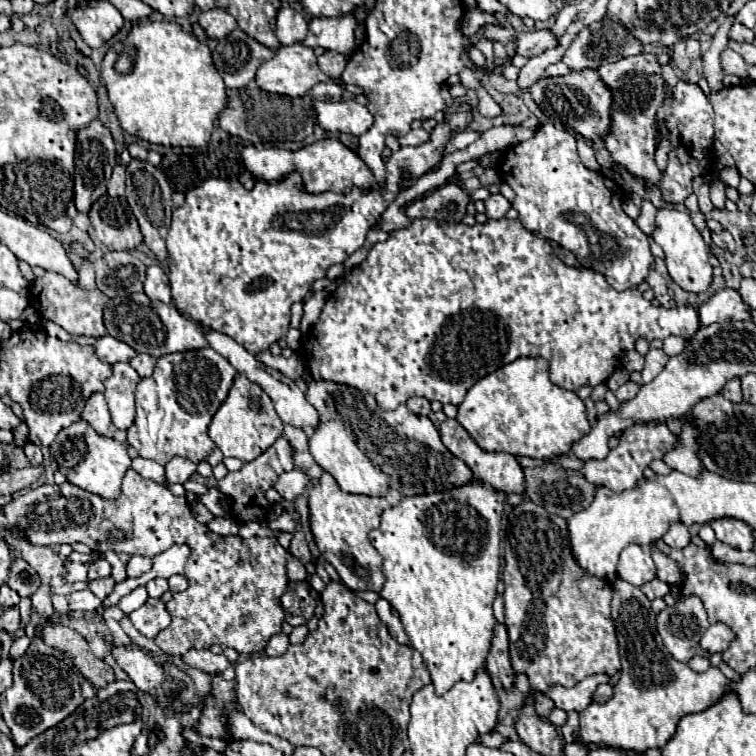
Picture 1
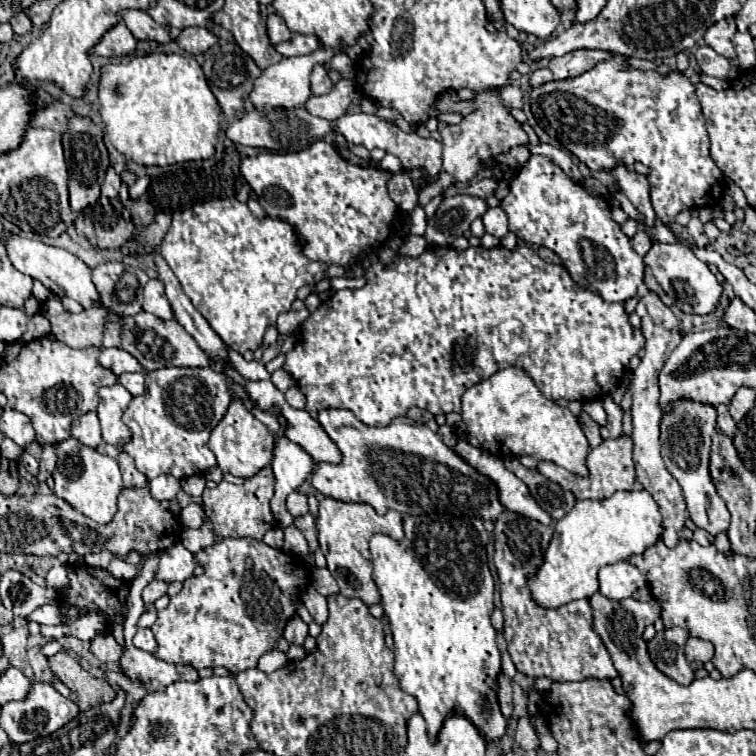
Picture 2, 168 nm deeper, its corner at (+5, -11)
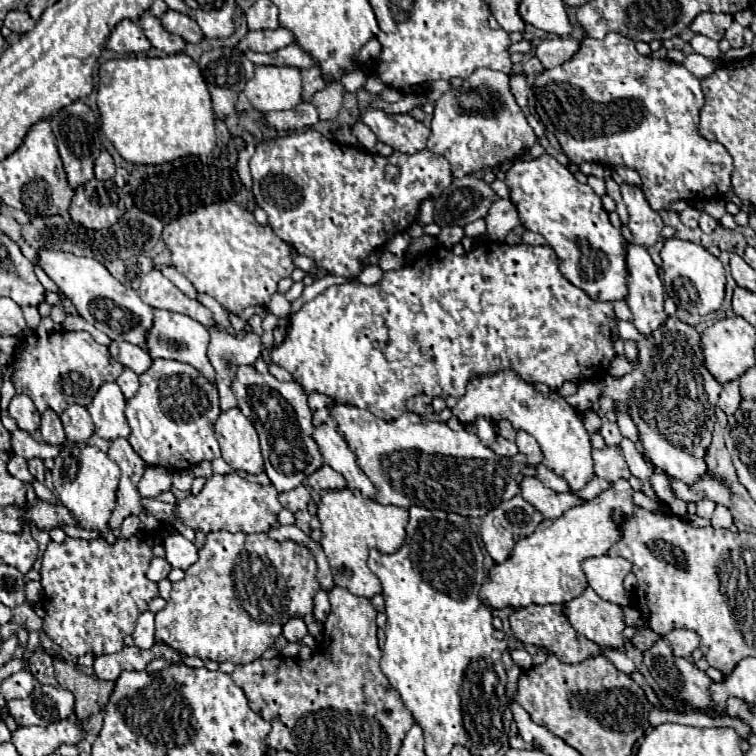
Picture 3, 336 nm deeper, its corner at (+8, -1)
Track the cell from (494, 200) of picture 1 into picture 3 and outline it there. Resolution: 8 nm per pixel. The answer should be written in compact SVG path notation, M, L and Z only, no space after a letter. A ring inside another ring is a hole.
M497 200L491 206L485 222L487 222L487 236L491 240L497 240L497 242L503 242L505 236L515 226L521 224L519 222L519 214L517 214L517 210L515 210L515 206L513 206L511 200Z

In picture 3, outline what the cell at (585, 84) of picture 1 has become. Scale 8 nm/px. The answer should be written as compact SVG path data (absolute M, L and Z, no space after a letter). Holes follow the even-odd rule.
M607 34L603 40L595 40L595 38L583 38L579 50L575 52L575 56L571 60L567 60L563 66L557 66L553 70L545 70L537 76L535 80L535 96L541 102L541 106L545 108L547 116L551 118L553 126L555 126L555 138L561 144L563 154L569 158L569 162L573 164L583 164L583 162L595 162L595 164L603 164L607 168L613 166L625 166L625 168L633 168L641 180L643 180L643 194L649 202L649 206L653 210L667 210L671 202L675 200L689 200L689 202L703 202L703 200L713 200L713 198L723 198L729 190L731 190L731 174L733 174L733 158L727 152L727 148L719 142L711 142L705 140L699 134L699 110L703 106L703 92L699 86L699 78L693 76L683 64L671 62L671 60L659 60L659 58L651 58L651 56L641 56L635 50L635 42L627 36L621 34Z

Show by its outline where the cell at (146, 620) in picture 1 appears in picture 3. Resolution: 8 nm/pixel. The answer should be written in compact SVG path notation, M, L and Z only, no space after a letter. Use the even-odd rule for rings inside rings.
M147 610L137 618L133 640L135 640L135 646L139 646L143 650L149 650L155 644L155 616L153 616L153 612Z

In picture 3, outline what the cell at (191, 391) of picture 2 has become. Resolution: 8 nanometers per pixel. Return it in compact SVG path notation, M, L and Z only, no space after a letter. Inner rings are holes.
M153 360L153 366L139 376L139 392L127 402L125 414L131 428L129 444L149 466L163 466L167 470L187 470L203 460L215 460L221 456L219 444L213 432L215 418L219 418L219 394L193 366L175 360Z

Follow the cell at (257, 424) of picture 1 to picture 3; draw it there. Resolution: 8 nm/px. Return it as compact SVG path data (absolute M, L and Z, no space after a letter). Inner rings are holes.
M239 408L221 412L215 422L215 436L221 444L223 460L233 470L243 470L247 474L263 472L259 436Z

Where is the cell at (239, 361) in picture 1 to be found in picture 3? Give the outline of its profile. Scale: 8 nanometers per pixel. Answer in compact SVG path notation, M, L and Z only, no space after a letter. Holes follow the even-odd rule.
M323 424L323 426L315 428L313 438L319 444L325 462L333 470L337 470L337 472L341 472L345 476L347 488L359 490L363 494L363 498L367 498L367 500L375 500L375 496L377 496L375 486L365 476L365 472L359 468L355 454L349 450L347 442L335 430L335 426L333 424Z

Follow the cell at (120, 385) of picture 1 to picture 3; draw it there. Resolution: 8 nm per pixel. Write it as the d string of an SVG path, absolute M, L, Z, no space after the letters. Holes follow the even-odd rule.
M107 382L99 388L93 402L87 406L93 424L95 434L105 440L115 438L127 438L129 436L129 424L125 420L125 398L123 392L115 382Z

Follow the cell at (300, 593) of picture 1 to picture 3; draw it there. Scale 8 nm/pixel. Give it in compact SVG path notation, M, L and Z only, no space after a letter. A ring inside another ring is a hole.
M291 618L285 626L283 626L283 636L287 638L287 642L301 642L307 634L307 626L301 618Z

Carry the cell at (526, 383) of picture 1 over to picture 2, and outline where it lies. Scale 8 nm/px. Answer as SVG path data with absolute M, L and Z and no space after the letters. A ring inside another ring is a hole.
M506 368L488 380L468 388L462 396L462 422L466 440L500 458L532 456L536 460L554 462L578 476L586 476L586 456L590 444L578 424L578 418L568 410L548 400L534 380L522 368Z

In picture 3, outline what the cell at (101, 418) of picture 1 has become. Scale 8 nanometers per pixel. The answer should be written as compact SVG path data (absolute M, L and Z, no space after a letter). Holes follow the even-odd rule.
M71 404L61 414L61 422L63 422L63 428L65 428L65 434L67 434L69 442L83 444L93 434L93 422L91 422L91 416L89 416L85 406Z

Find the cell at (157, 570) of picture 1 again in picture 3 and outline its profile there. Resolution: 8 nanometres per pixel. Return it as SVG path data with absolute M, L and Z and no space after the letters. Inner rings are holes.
M175 532L173 536L165 540L165 550L167 550L167 560L171 562L171 566L181 568L181 570L187 570L199 558L197 546L189 542L185 536L181 536L179 532Z

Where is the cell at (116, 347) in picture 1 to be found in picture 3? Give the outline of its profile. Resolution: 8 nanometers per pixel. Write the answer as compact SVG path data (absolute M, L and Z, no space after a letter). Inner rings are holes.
M111 342L109 352L117 362L131 368L135 374L147 372L153 362L153 358L147 354L147 350L135 346L135 344L129 344L129 342Z

